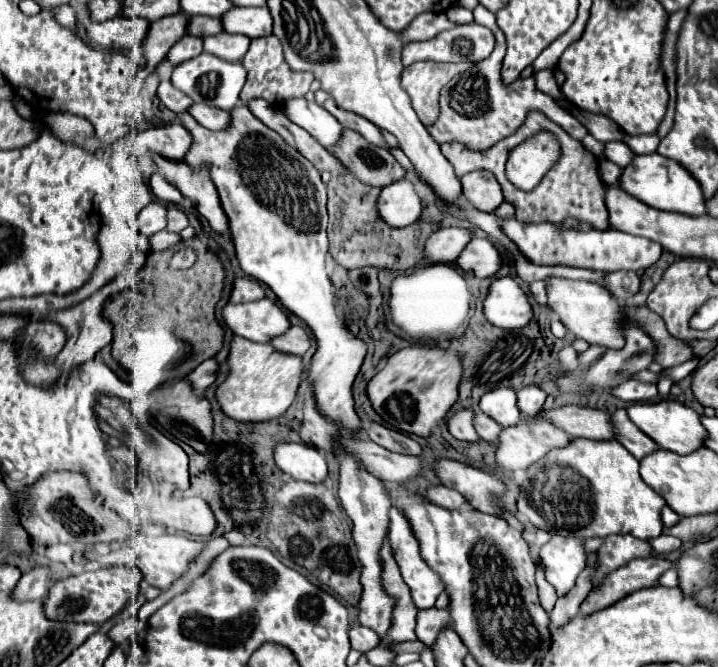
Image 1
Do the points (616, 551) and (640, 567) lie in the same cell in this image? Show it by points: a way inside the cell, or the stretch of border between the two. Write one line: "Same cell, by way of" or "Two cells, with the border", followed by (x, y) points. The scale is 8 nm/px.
Two cells, with the border (593, 586), (597, 587), (599, 584), (602, 584), (602, 581), (613, 570), (625, 566), (631, 560), (646, 558), (653, 554)

